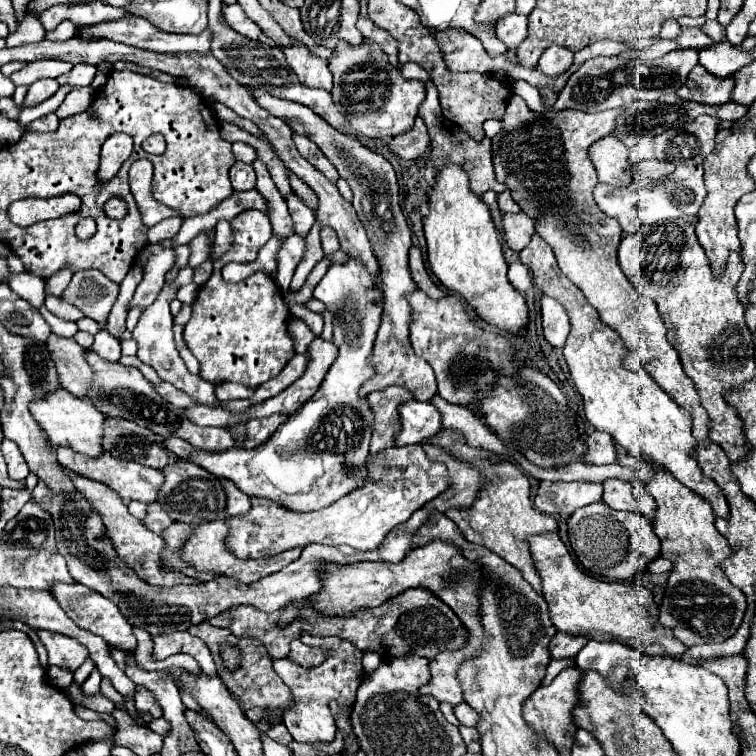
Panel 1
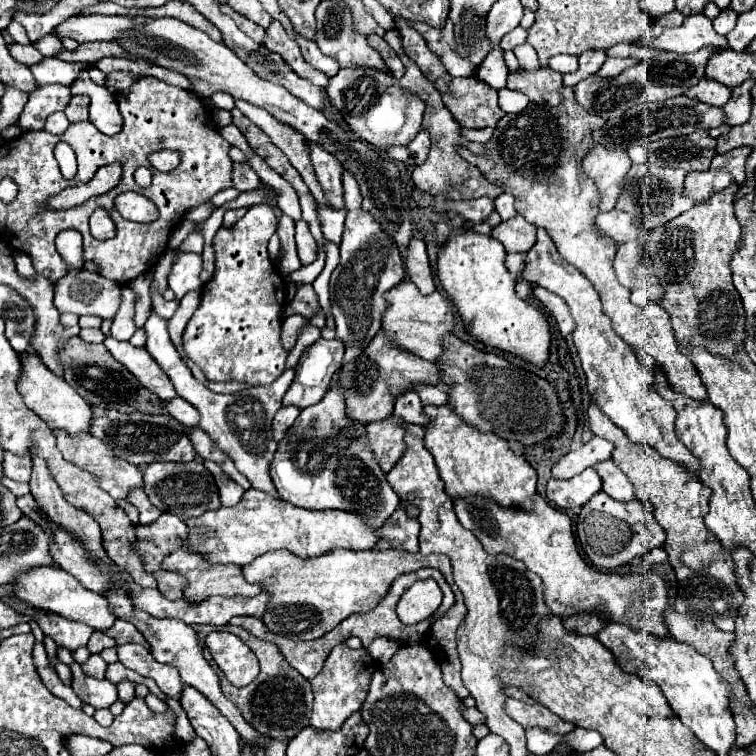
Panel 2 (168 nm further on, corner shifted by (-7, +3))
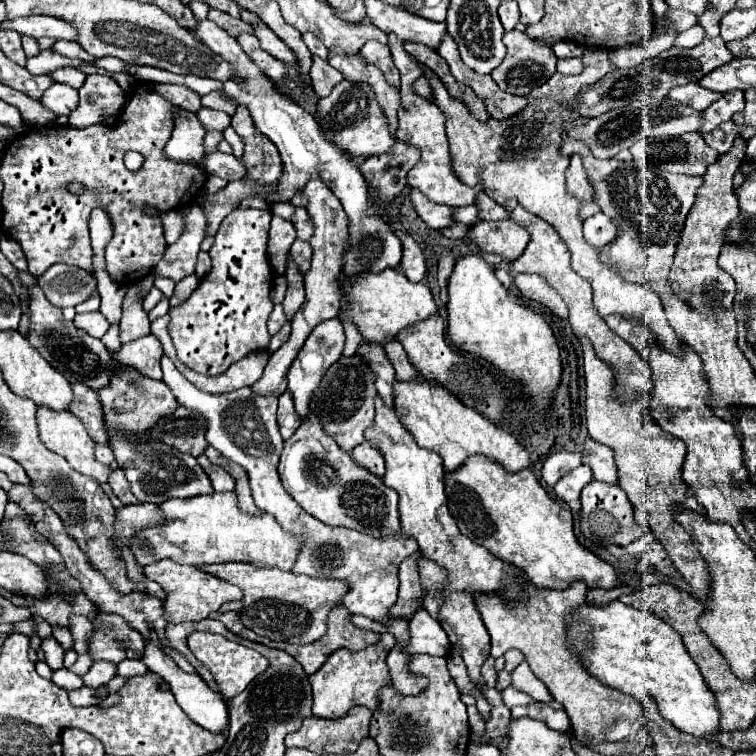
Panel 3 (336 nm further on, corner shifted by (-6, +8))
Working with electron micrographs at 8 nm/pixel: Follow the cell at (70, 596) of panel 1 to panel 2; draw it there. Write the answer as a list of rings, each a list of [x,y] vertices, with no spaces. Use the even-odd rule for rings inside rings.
[[[43,566],[43,568],[35,568],[31,572],[23,572],[23,576],[17,576],[11,586],[15,588],[15,598],[19,598],[19,600],[23,600],[39,610],[49,610],[49,612],[55,612],[59,616],[65,616],[67,620],[85,622],[95,630],[107,630],[117,620],[109,612],[107,600],[103,594],[97,594],[97,592],[83,588],[79,584],[79,580],[75,580],[71,574],[63,572],[61,568]]]

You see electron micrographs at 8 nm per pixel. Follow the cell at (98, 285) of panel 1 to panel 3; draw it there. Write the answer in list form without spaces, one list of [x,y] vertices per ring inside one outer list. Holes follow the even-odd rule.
[[[64,263],[50,267],[42,277],[38,277],[38,285],[46,293],[48,301],[60,309],[84,303],[96,291],[94,275]]]

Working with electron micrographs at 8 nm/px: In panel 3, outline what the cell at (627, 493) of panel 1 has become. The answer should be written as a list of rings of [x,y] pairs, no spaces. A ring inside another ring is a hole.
[[[592,439],[584,441],[584,451],[586,451],[586,465],[592,467],[594,479],[602,483],[618,485],[618,469],[614,461],[614,451]]]

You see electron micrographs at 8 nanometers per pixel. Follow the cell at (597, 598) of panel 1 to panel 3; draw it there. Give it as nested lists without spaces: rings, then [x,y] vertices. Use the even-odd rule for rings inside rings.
[[[476,455],[466,459],[460,471],[446,473],[444,483],[446,483],[446,495],[448,495],[448,509],[456,519],[460,531],[466,537],[470,537],[474,543],[486,547],[496,557],[520,567],[536,587],[566,589],[570,587],[572,581],[584,581],[590,589],[596,589],[596,587],[614,589],[620,585],[618,571],[576,541],[570,511],[560,507],[558,501],[550,499],[550,495],[542,489],[542,485],[538,483],[538,479],[530,469],[522,469],[518,473],[506,473],[498,463],[482,455]]]

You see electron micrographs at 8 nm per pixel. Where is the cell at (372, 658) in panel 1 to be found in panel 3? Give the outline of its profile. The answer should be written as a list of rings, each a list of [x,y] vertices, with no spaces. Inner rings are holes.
[[[424,609],[414,615],[408,625],[408,645],[404,645],[404,651],[410,653],[428,653],[428,655],[448,655],[450,641],[442,625],[432,619]]]

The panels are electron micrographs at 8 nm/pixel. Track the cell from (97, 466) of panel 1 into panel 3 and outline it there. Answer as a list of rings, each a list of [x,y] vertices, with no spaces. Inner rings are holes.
[[[38,407],[38,427],[40,427],[40,439],[44,441],[44,445],[50,451],[62,455],[72,465],[72,469],[76,469],[82,475],[98,479],[98,483],[106,483],[108,481],[108,477],[112,473],[112,467],[96,461],[96,457],[94,457],[96,441],[88,435],[86,427],[82,425],[82,421],[76,415],[72,415],[70,411],[56,413],[56,411],[48,411],[44,407]]]

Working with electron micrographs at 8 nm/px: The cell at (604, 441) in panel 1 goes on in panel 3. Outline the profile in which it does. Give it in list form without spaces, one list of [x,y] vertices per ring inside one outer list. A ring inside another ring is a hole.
[[[558,451],[550,455],[542,467],[542,479],[546,485],[556,485],[560,477],[582,465],[582,451]]]

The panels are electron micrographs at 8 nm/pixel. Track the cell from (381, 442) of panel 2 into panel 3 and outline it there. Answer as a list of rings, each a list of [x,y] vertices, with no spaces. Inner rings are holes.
[[[370,441],[360,443],[358,447],[354,447],[352,455],[354,455],[358,465],[370,469],[374,475],[384,475],[384,457],[376,447],[372,447]]]

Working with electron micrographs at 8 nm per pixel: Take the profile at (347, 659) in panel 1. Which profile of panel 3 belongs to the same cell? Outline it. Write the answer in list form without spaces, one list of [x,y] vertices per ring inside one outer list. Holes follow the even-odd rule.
[[[384,633],[378,643],[368,645],[366,649],[360,651],[348,651],[344,647],[336,649],[328,657],[328,661],[314,675],[310,675],[310,685],[314,693],[312,713],[322,719],[340,719],[354,705],[366,705],[368,709],[378,707],[378,687],[390,681],[386,657],[392,647],[394,637],[390,633]]]

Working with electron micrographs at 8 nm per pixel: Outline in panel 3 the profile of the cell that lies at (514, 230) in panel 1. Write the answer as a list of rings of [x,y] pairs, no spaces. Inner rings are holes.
[[[512,219],[480,221],[470,227],[468,237],[478,243],[482,251],[502,255],[510,261],[518,259],[530,241],[528,231]]]

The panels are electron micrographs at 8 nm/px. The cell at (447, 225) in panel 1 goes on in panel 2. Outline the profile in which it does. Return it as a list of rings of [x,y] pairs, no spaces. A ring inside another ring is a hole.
[[[463,230],[461,234],[453,234],[439,250],[437,278],[455,304],[465,330],[477,342],[519,356],[533,366],[545,366],[551,346],[549,324],[535,306],[517,298],[515,278],[505,268],[505,256],[503,246],[495,238]]]

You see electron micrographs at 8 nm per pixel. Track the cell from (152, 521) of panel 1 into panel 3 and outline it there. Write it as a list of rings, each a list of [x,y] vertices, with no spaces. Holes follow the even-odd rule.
[[[118,467],[118,471],[114,471],[114,475],[110,477],[108,483],[110,483],[114,495],[116,495],[124,505],[136,505],[136,503],[140,503],[140,501],[132,495],[130,483],[128,483],[128,479],[124,477],[124,471],[122,471],[120,467]]]

